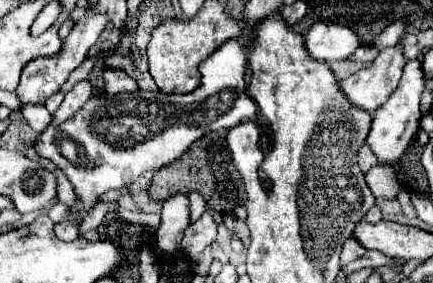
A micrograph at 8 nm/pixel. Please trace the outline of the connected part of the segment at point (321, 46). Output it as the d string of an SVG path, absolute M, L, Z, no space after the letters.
M313 23L305 35L307 53L325 63L347 59L359 47L359 43L359 37L349 26L340 23Z

